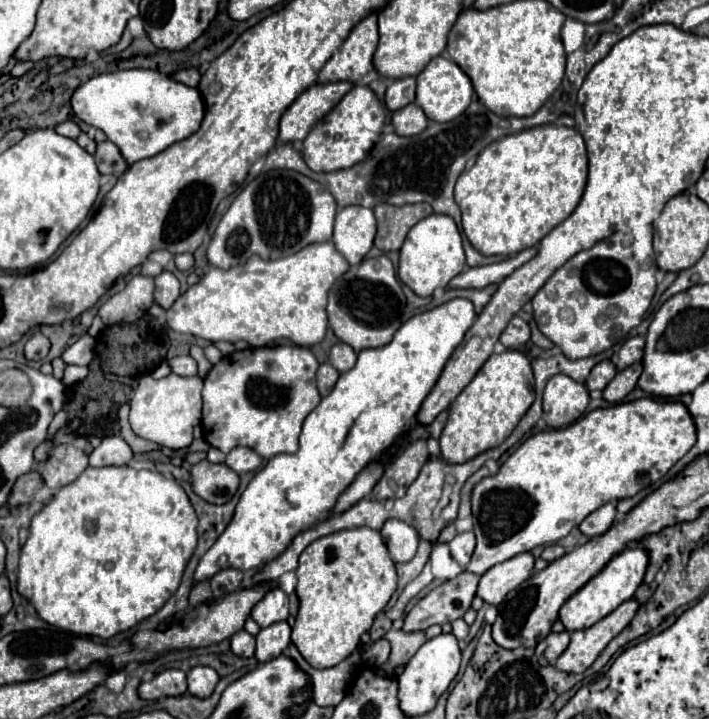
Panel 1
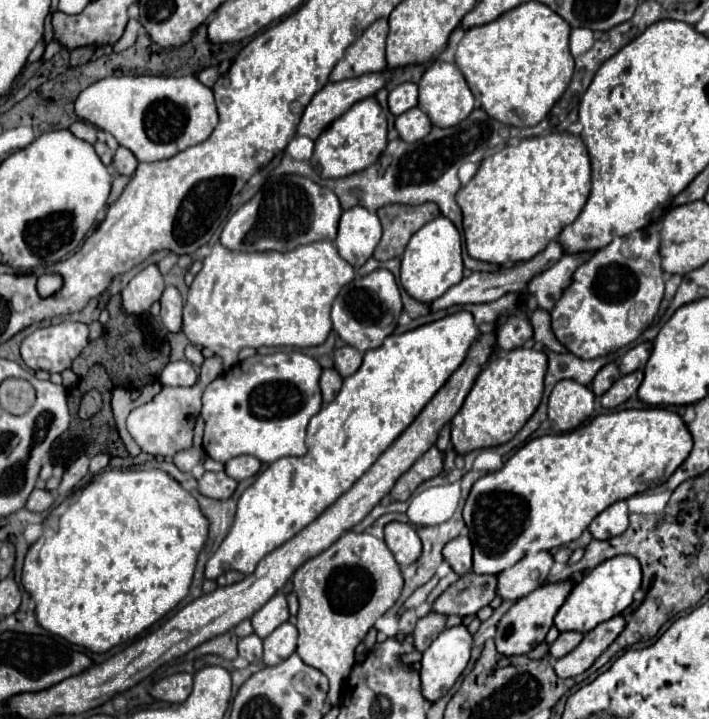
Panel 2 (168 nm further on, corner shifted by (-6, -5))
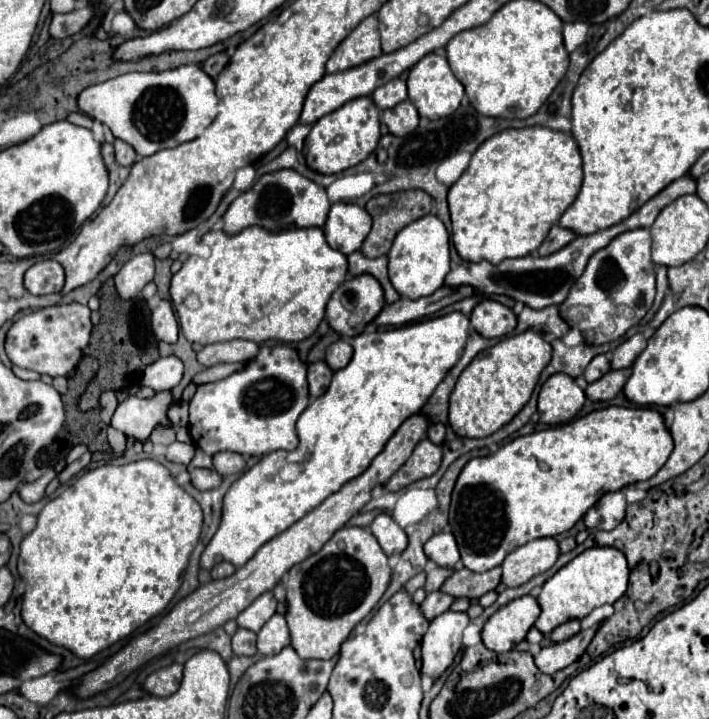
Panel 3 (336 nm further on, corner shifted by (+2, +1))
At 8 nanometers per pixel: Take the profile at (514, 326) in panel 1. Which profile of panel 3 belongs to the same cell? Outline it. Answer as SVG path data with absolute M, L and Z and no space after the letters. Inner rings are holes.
M482 299L470 313L470 325L482 337L504 337L514 331L516 315L510 307L494 299Z

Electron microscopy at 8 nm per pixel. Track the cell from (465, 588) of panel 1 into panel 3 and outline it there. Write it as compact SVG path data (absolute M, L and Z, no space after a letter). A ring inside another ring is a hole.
M494 567L484 573L474 573L470 569L454 571L452 577L446 579L440 591L454 595L454 597L468 597L468 599L480 599L484 593L498 587L502 579L502 567Z

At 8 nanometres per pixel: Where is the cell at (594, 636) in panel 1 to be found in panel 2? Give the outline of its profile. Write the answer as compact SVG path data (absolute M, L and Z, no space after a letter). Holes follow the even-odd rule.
M616 615L600 623L592 631L588 631L574 651L570 651L568 655L560 657L554 663L556 675L568 679L584 673L602 655L602 651L606 651L616 641L616 637L620 635L620 631L624 631L624 627L626 627L626 619L622 615Z

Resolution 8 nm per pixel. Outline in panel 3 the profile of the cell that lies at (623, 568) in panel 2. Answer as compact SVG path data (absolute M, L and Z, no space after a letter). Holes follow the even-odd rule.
M592 547L582 551L578 557L574 557L568 565L564 565L558 573L554 573L544 585L540 595L536 597L540 605L540 617L536 619L534 627L548 635L558 625L570 621L570 619L584 619L594 607L616 603L628 587L628 563L622 551L612 547Z

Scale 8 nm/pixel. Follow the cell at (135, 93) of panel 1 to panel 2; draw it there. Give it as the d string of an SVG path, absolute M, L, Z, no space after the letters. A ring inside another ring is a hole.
M152 75L106 77L86 87L74 101L74 109L82 121L112 133L114 139L122 147L130 149L138 161L170 159L176 153L206 141L218 123L214 93L210 87L202 85L196 77L152 77Z

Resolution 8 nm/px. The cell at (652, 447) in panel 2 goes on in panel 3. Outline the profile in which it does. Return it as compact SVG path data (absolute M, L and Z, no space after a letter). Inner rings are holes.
M612 405L570 423L516 437L496 453L470 459L460 471L450 503L450 527L464 567L478 573L488 571L498 567L508 553L532 539L570 531L604 493L654 477L668 459L668 453L672 453L672 437L658 411L649 407Z

